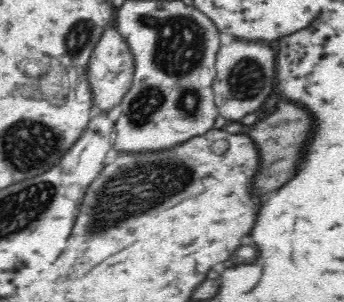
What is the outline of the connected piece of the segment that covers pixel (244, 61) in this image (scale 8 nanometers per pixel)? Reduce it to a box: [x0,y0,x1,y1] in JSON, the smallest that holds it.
[213,37,276,122]

